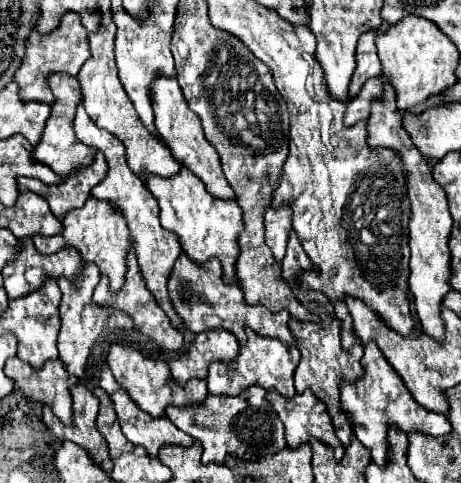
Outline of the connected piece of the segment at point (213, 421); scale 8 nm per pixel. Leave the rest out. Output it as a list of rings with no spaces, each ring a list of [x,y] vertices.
[[[258,385],[248,387],[238,397],[208,395],[206,405],[198,405],[198,407],[184,407],[184,409],[168,407],[166,417],[170,417],[170,421],[178,429],[182,429],[184,433],[200,441],[204,449],[204,455],[202,455],[204,465],[208,463],[224,465],[228,455],[234,459],[256,463],[262,457],[274,455],[286,447],[284,423],[280,421],[270,401],[266,399],[266,389]]]

